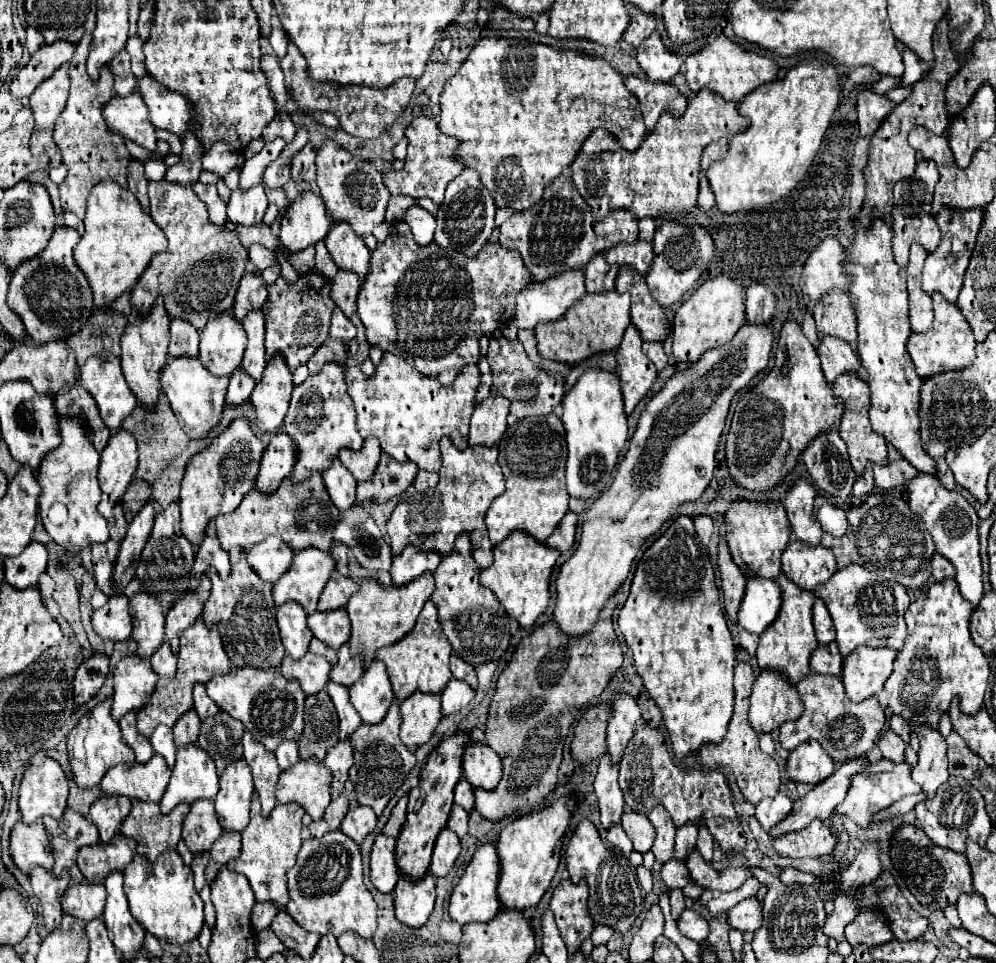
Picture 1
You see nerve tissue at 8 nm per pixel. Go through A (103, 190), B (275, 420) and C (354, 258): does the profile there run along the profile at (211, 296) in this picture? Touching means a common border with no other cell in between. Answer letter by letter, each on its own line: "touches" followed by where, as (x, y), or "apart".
A: touches (155, 254)
B: apart
C: apart

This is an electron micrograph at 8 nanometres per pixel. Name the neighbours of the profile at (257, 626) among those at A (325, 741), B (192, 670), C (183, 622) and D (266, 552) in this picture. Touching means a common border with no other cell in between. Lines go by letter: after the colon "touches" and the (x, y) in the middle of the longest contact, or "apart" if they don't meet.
A: apart
B: touches (221, 641)
C: touches (208, 595)
D: touches (254, 570)

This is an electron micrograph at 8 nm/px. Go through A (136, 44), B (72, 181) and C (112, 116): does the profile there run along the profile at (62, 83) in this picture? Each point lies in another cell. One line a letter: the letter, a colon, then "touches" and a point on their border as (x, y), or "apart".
A: apart
B: touches (64, 105)
C: apart

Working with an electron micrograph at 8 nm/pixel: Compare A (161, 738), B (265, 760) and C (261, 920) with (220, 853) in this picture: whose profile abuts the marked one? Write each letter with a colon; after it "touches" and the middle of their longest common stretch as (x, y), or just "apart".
A: apart
B: apart
C: apart

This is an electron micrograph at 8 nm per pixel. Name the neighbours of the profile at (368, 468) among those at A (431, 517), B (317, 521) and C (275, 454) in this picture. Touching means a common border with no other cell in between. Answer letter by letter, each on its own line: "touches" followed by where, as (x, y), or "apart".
A: apart
B: apart
C: apart

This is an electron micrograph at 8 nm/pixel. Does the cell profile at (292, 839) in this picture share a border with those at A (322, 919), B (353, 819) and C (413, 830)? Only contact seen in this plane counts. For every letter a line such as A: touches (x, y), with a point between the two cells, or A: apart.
A: touches (288, 871)
B: apart
C: apart

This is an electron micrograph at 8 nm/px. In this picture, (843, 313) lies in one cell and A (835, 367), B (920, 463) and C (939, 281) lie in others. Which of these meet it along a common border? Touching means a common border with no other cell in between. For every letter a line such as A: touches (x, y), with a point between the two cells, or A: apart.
A: touches (836, 337)
B: touches (856, 322)
C: apart

